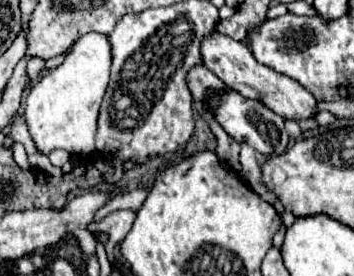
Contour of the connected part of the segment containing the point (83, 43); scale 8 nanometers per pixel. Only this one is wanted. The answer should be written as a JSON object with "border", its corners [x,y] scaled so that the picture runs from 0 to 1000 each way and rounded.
{"border":[[[234,123],[189,196],[184,225],[133,261],[82,333],[71,413],[82,413],[82,486],[110,558],[138,565],[150,543],[189,543],[223,565],[268,551],[268,471],[285,355],[308,304],[314,167],[291,123]]]}

